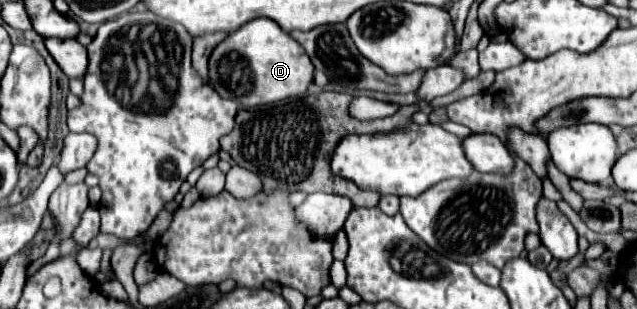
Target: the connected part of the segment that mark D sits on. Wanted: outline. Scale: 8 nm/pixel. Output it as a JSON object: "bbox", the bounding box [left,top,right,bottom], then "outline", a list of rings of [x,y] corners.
{"bbox":[209,17,315,109],"outline":[[[267,17],[253,19],[241,29],[229,33],[209,57],[209,83],[213,89],[245,109],[303,95],[313,83],[313,73],[315,69],[305,49]]]}

